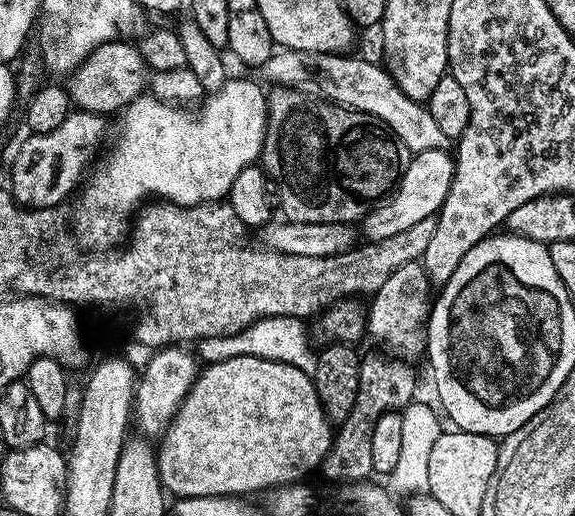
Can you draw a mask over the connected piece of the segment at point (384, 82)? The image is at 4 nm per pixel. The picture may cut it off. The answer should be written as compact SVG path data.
M282 49L276 51L261 65L260 73L263 73L274 87L310 87L306 85L314 84L319 89L325 100L332 101L336 105L343 105L345 109L355 109L357 113L367 113L373 117L381 119L400 141L406 144L407 150L411 154L432 151L433 149L446 149L448 139L444 131L440 131L440 126L436 119L432 119L429 108L423 102L413 101L397 86L394 78L385 68L373 65L370 61L365 61L362 57L346 57L345 52L340 53L305 53L295 49Z

